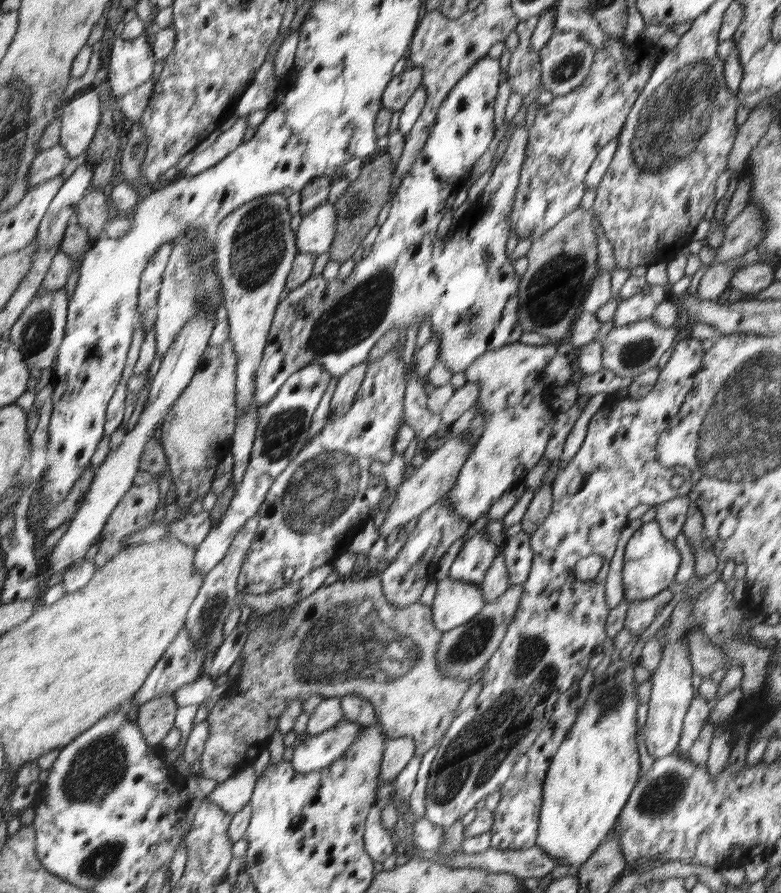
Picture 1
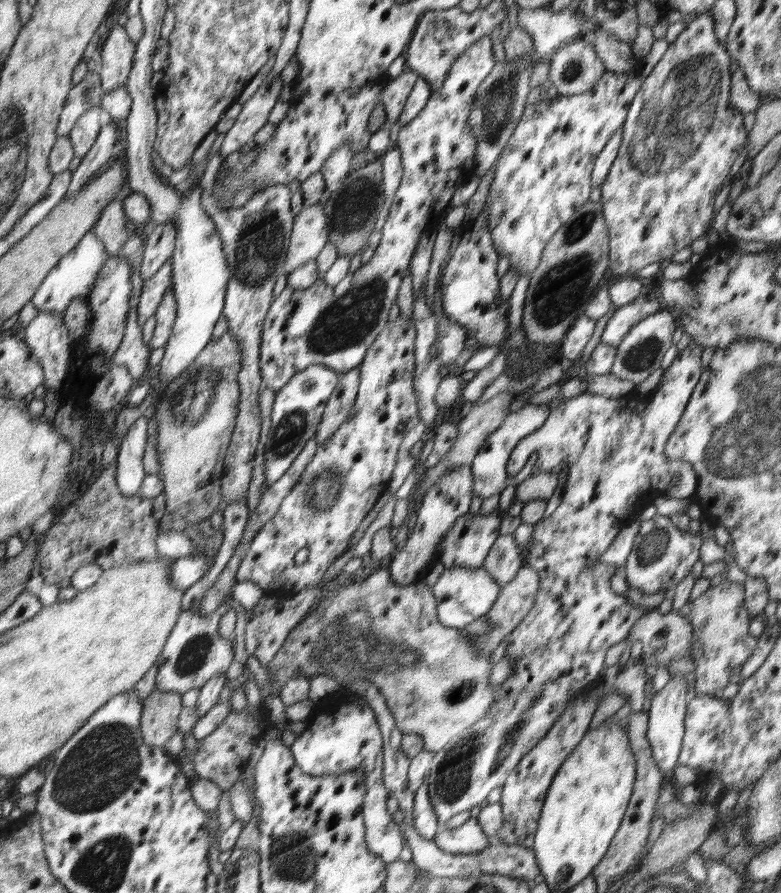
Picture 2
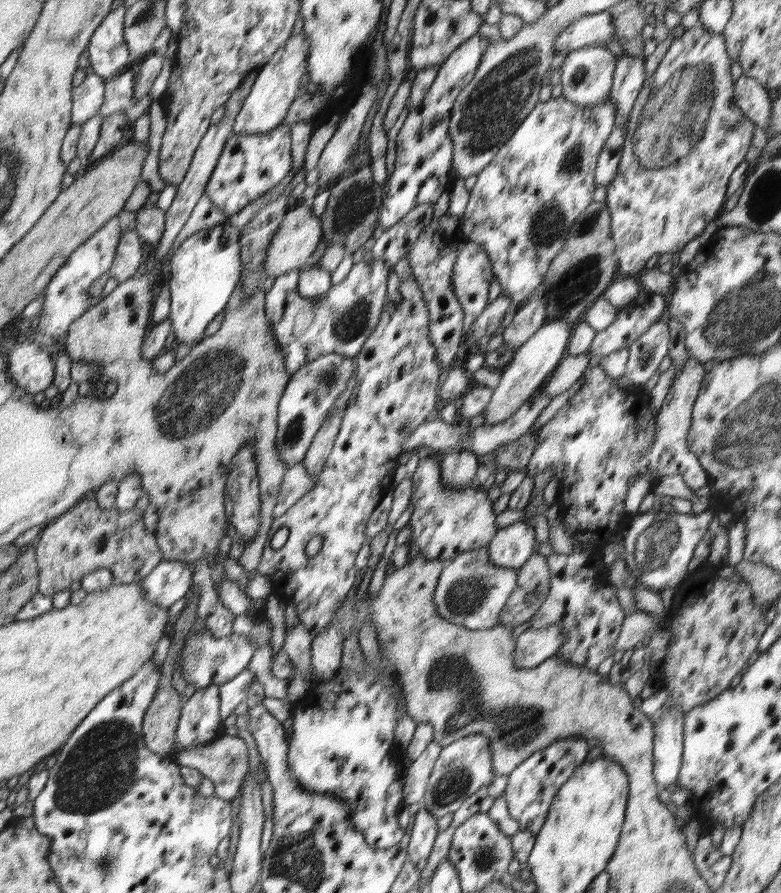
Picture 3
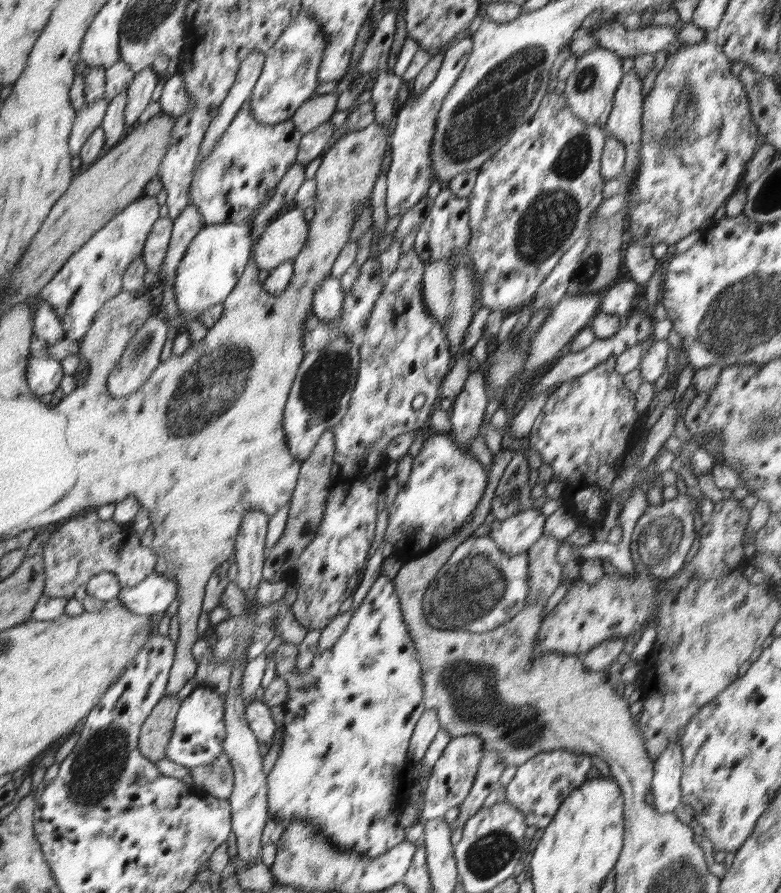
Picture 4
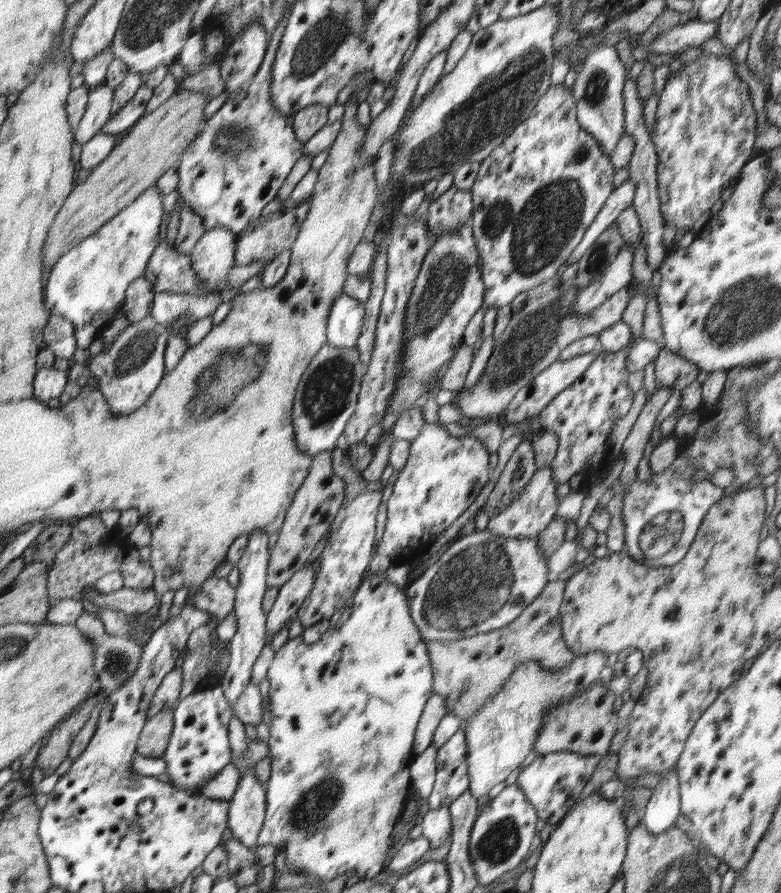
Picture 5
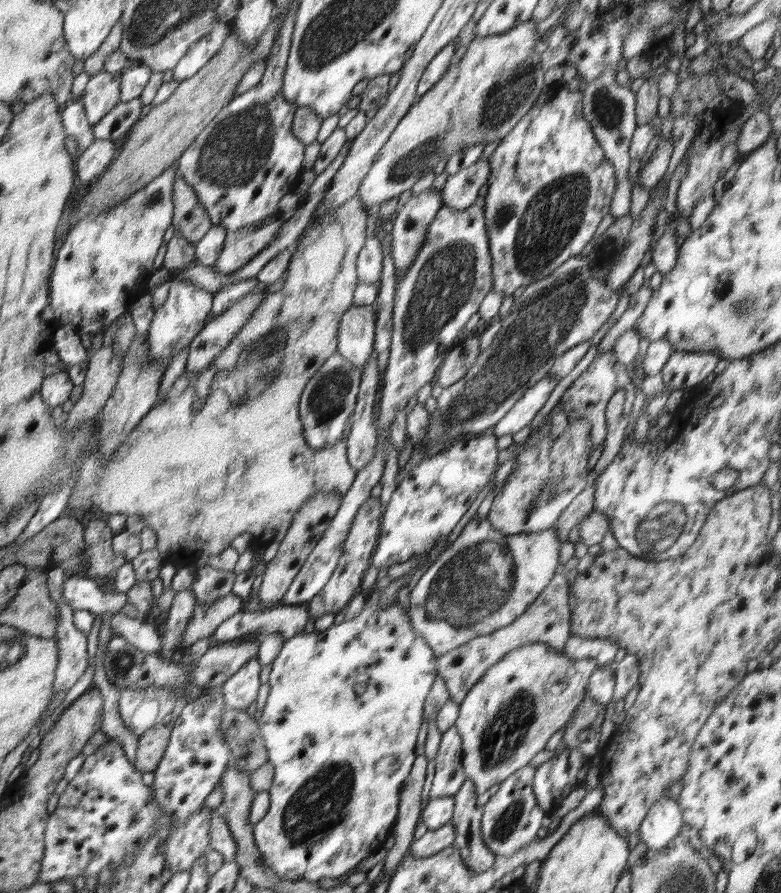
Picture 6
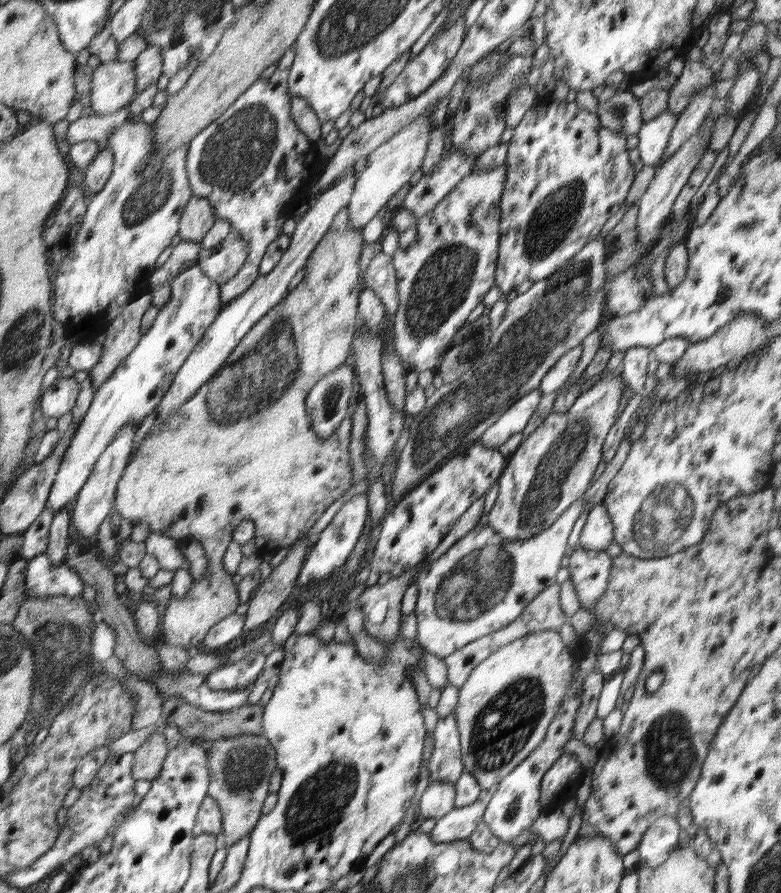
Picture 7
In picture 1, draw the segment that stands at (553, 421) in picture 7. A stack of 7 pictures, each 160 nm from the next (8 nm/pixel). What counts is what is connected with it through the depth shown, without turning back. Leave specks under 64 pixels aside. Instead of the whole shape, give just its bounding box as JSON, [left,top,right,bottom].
[480,542,508,604]

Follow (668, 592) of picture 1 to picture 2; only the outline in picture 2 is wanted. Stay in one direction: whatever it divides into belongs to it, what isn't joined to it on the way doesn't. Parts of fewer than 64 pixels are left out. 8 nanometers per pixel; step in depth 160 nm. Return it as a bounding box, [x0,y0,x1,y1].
[426,341,702,829]

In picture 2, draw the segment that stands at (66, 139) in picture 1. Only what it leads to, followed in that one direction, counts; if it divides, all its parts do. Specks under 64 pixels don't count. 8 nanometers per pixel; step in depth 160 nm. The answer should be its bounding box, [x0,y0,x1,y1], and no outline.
[67,105,102,157]

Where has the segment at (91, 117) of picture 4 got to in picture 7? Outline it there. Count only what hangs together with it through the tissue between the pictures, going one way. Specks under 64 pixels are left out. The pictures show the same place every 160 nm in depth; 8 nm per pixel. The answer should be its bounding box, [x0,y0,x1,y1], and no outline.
[89,60,135,115]

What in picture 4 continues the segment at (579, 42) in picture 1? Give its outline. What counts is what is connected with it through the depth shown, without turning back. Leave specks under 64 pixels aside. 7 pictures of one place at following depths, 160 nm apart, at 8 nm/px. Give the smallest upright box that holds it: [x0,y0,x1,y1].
[564,48,625,128]

